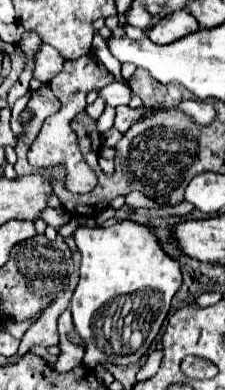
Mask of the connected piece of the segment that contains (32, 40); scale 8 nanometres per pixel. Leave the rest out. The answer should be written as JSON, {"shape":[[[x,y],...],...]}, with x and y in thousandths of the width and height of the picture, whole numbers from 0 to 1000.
{"shape":[[[138,82],[129,92],[111,92],[111,97],[84,108],[84,123],[93,123],[93,133],[120,144],[120,154],[156,154],[156,133],[173,128],[173,118],[191,118],[191,103],[173,97],[164,82]]]}

